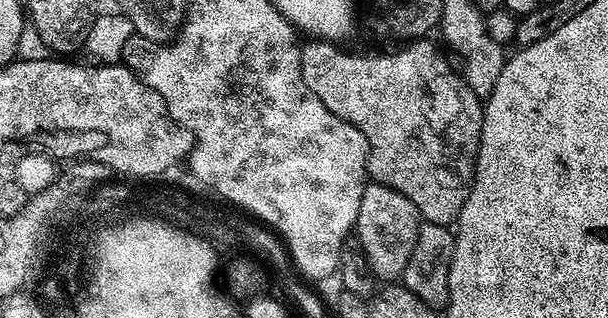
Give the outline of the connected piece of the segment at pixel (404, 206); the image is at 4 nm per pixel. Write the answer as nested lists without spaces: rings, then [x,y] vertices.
[[[370,183],[363,188],[360,211],[354,224],[358,233],[357,248],[368,259],[370,272],[382,283],[394,283],[401,278],[408,259],[412,259],[412,247],[416,247],[416,235],[420,218],[416,207],[407,197],[387,185]]]

